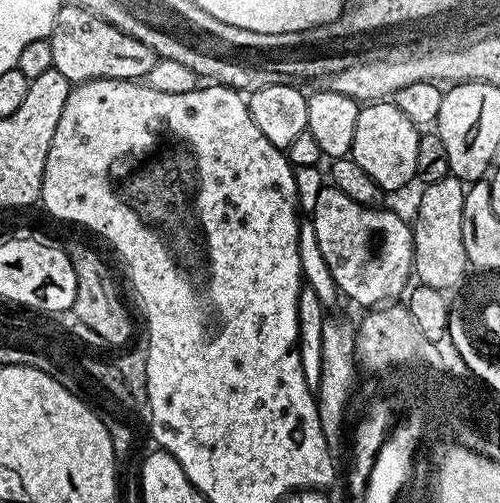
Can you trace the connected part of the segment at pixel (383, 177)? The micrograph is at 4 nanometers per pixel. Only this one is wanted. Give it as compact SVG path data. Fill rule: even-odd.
M374 100L361 106L355 124L355 140L351 157L375 180L382 191L388 192L406 184L415 176L415 156L419 152L419 127L389 100Z

